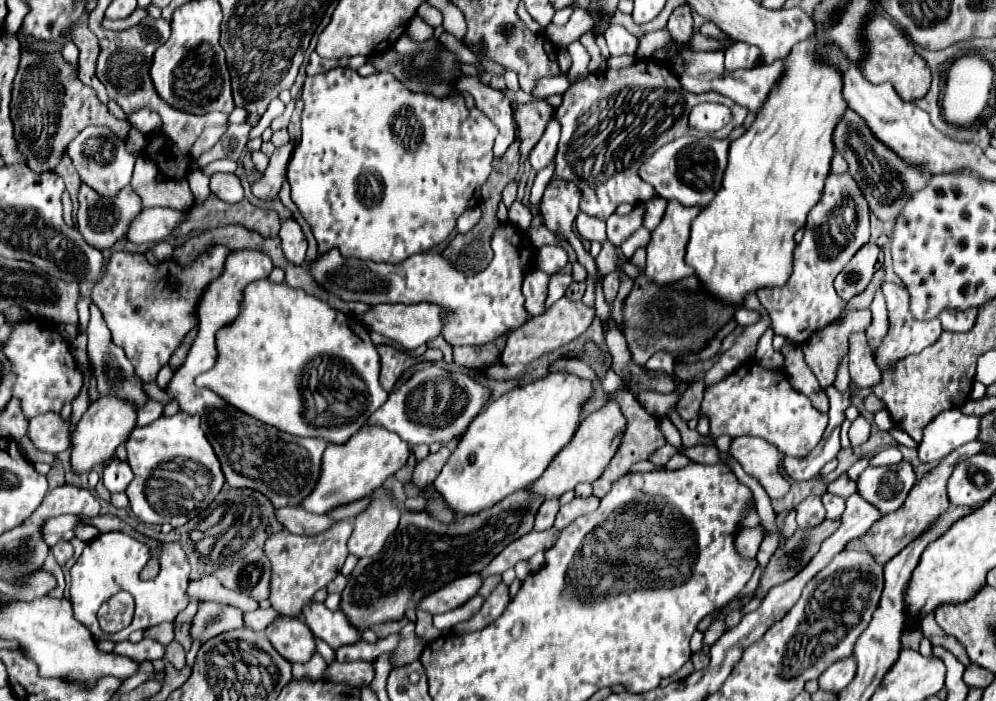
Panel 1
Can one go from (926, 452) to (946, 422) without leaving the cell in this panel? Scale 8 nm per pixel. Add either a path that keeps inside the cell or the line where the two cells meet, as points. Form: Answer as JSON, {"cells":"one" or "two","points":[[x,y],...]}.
{"cells":"one","points":[[937,437]]}

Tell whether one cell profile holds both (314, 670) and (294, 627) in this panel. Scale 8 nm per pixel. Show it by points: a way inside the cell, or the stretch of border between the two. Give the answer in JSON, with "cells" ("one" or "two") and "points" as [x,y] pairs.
{"cells":"two","points":[[292,664],[296,662],[306,663],[307,661],[309,661],[311,655],[313,655],[313,653],[316,650]]}

